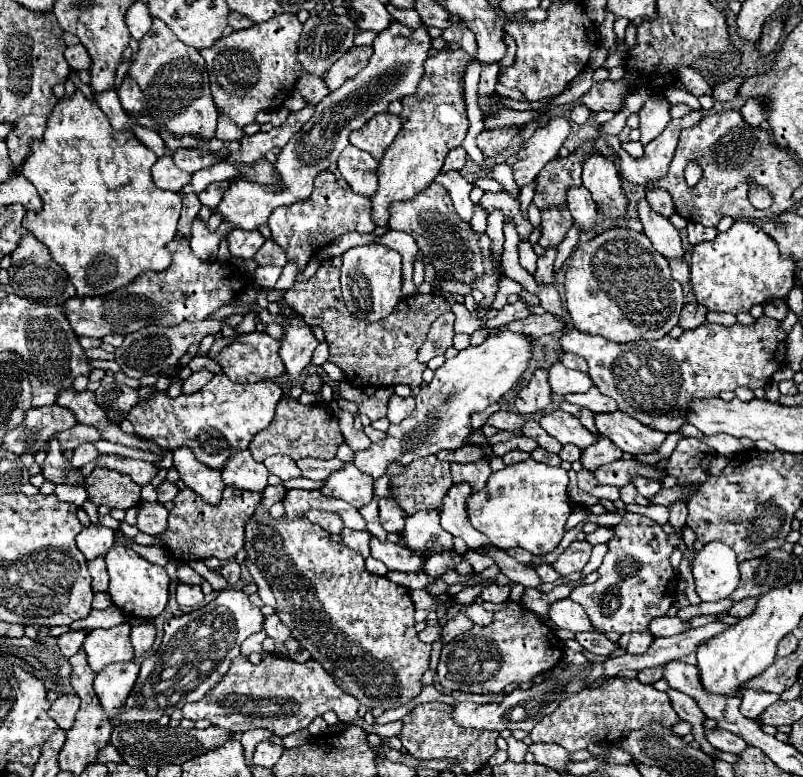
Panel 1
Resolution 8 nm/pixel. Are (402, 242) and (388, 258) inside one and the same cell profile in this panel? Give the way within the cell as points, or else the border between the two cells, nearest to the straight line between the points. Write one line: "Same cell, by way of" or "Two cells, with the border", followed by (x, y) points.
Two cells, with the border (375, 243), (381, 243), (385, 247), (394, 249), (394, 251), (398, 251), (402, 256), (402, 292), (405, 297)

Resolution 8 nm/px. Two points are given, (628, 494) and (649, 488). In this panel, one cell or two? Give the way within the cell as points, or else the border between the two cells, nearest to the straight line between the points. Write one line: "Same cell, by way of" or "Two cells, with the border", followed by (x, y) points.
Two cells, with the border (631, 483), (636, 488), (636, 491), (640, 493), (640, 495), (643, 495), (644, 497), (647, 497), (650, 500)

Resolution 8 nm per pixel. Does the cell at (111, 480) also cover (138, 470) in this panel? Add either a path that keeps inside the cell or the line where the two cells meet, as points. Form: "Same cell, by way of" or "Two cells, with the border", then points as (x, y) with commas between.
Two cells, with the border (99, 466), (125, 473), (132, 478), (134, 483), (141, 486)

